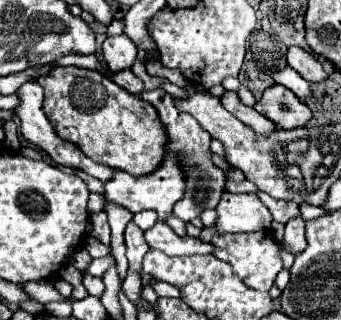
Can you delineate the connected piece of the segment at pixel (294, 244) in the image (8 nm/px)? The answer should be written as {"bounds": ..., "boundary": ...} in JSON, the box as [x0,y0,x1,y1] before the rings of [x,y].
{"bounds":[283,218,307,254],"boundary":[[[293,218],[287,226],[285,226],[285,236],[283,236],[283,250],[291,252],[291,254],[301,254],[307,246],[305,240],[305,222],[303,218]]]}

